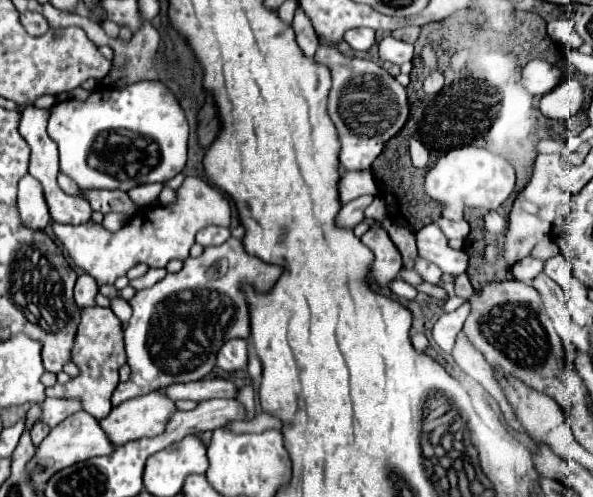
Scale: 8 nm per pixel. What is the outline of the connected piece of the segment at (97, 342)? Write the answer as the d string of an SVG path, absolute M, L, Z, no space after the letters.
M89 307L81 309L81 323L71 349L71 361L79 367L79 375L63 385L63 395L47 393L49 397L77 397L83 409L95 419L103 419L111 411L111 393L119 383L119 367L125 365L123 349L123 329L121 321L109 307Z

